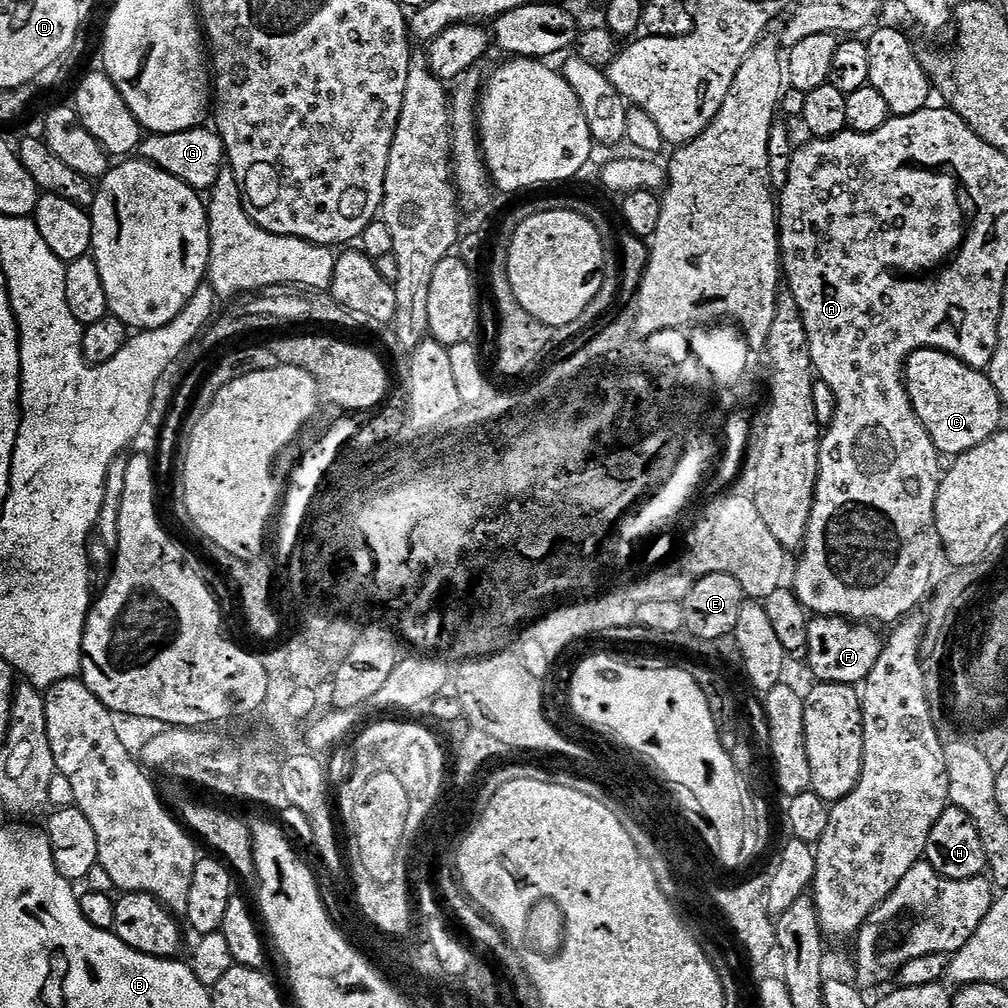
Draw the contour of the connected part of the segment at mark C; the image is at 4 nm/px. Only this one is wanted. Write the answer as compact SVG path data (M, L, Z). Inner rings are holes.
M937 348L918 350L904 365L904 382L916 417L930 434L937 452L945 457L955 458L966 450L974 450L974 446L1001 431L1002 403L998 391L981 369L971 368L957 356L939 352Z

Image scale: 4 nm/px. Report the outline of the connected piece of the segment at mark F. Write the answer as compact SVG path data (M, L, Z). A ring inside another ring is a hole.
M816 616L808 623L807 650L804 653L808 659L811 672L819 683L861 685L874 668L875 662L881 657L883 637L873 629L873 625L866 622L850 621L841 616Z

